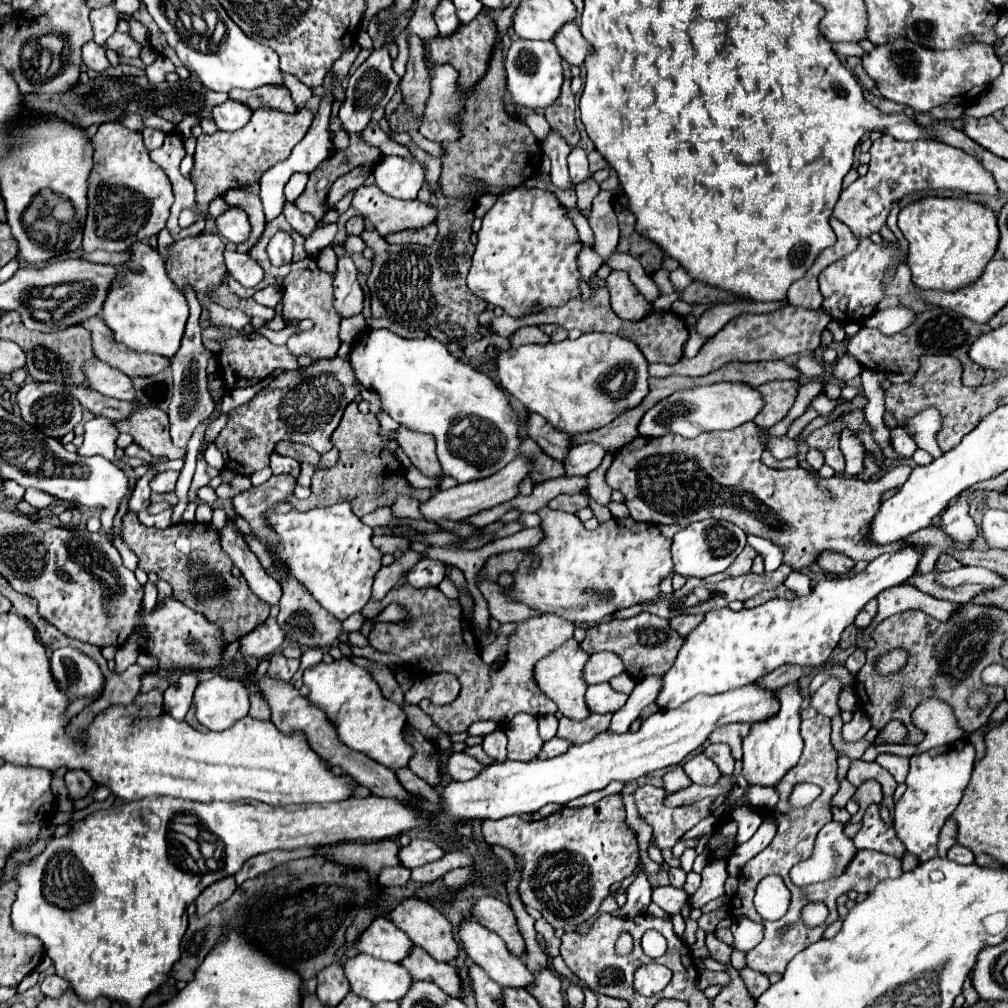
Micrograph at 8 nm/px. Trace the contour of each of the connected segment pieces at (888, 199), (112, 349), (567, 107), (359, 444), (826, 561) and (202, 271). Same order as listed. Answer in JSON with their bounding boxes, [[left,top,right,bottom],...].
[[833,134,999,236],[81,316,169,376],[545,78,579,148],[275,402,429,516],[817,552,855,576],[165,234,245,326]]

